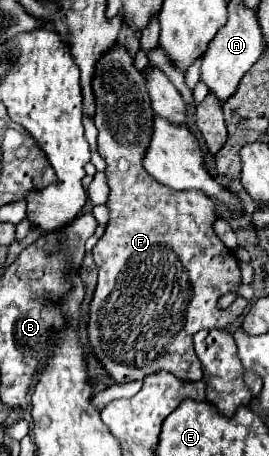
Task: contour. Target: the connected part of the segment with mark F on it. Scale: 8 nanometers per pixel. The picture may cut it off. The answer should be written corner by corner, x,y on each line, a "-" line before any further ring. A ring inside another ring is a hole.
120,43
110,47
98,59
92,77
92,93
96,101
94,123
98,127
98,153
106,161
104,173
110,185
106,203
110,221
92,249
98,265
98,285
88,313
90,347
114,383
138,381
158,371
168,371
184,381
200,381
204,371
194,353
192,335
206,327
226,329
226,325
230,325
248,305
244,297
238,297
230,307
218,307
218,299
226,293
234,293
240,285
238,259
212,231
216,207
210,197
194,191
166,189
144,171
142,159
152,139
154,111
150,107
146,75
134,67
130,51

